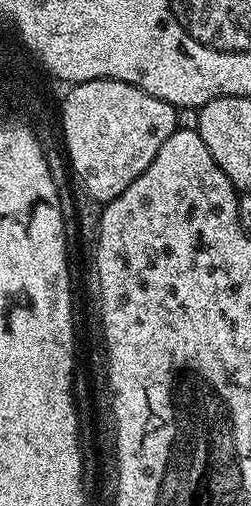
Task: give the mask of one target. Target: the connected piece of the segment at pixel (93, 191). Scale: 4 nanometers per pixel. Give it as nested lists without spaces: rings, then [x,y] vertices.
[[[96,79],[80,81],[69,86],[70,94],[62,101],[62,119],[60,115],[60,136],[64,142],[65,156],[73,176],[82,180],[81,188],[92,199],[105,203],[116,199],[156,159],[156,151],[179,128],[179,110],[164,99],[156,99],[156,95],[148,95],[148,91],[140,91],[140,87],[132,87],[123,81],[112,79]]]

